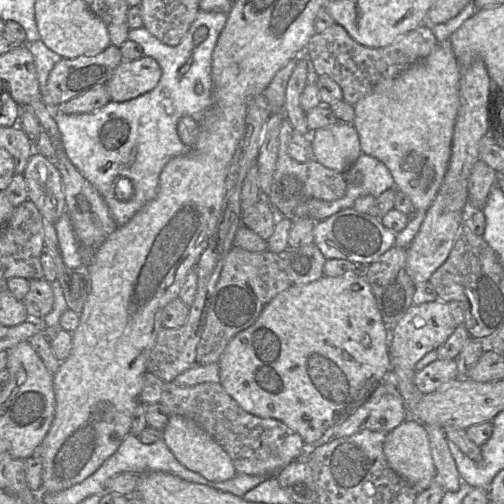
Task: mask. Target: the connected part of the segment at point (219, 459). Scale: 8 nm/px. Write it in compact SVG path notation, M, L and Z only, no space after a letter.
M180 415L171 416L162 434L168 448L180 464L188 470L213 482L223 482L236 475L237 471L228 453L191 419Z

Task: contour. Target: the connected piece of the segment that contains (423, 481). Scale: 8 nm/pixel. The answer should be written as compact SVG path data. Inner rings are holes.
M405 420L391 430L383 451L390 467L418 492L436 481L430 442L422 423Z

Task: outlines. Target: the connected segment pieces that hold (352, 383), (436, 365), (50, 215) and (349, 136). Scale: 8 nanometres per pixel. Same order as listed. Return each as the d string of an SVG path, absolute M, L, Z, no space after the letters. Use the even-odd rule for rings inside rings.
M359 268L361 271L347 272L338 277L322 276L307 284L292 284L265 305L253 325L239 332L230 340L218 361L219 383L243 410L260 418L276 419L283 422L299 434L306 446L316 446L315 443L328 429L344 422L357 408L367 402L375 389L382 383L384 375L391 369L389 331L384 325L371 285L362 273L363 268Z
M454 359L436 360L424 369L416 371L414 383L423 393L436 391L458 377L458 366Z
M34 152L23 176L28 199L34 203L43 218L54 224L66 213L63 183L57 166L42 154Z
M338 121L310 133L314 160L339 173L350 169L362 154L353 124Z

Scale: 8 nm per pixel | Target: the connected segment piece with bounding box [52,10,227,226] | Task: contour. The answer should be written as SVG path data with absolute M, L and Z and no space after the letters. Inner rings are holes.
M199 10L189 30L177 46L169 46L152 35L145 27L130 29L128 40L139 43L145 56L154 58L162 69L162 76L157 86L137 97L125 102L110 101L101 109L85 114L65 114L58 109L52 109L62 136L64 150L71 163L89 181L106 203L117 226L126 224L143 206L155 198L159 187L159 175L165 165L174 157L188 153L191 148L184 145L178 135L178 121L189 115L199 125L204 120L213 104L213 81L211 76L212 52L220 32L227 20L227 14L221 12L205 12ZM201 26L208 29L205 40L194 44L194 33ZM197 83L203 86L203 92L197 94L194 87ZM115 181L125 181L130 184L127 191L133 188L133 193L125 192L123 200L118 199L115 192Z

